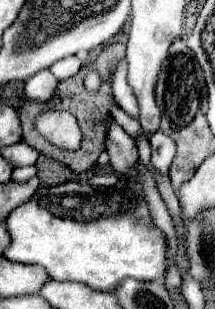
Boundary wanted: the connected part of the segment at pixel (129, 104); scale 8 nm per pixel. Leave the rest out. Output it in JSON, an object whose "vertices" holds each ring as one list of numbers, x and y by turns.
{"vertices":[[121,61,117,65,117,71,113,73,113,95,115,101,121,109,125,109,125,113,129,113,131,117,137,117,137,103,135,97,127,85,127,65,125,61]]}

